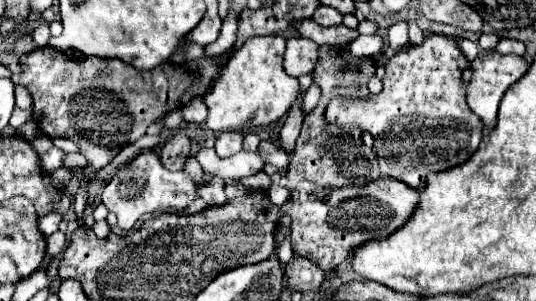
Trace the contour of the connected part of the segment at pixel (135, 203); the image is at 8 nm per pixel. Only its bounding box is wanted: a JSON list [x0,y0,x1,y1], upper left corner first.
[102,151,200,231]

